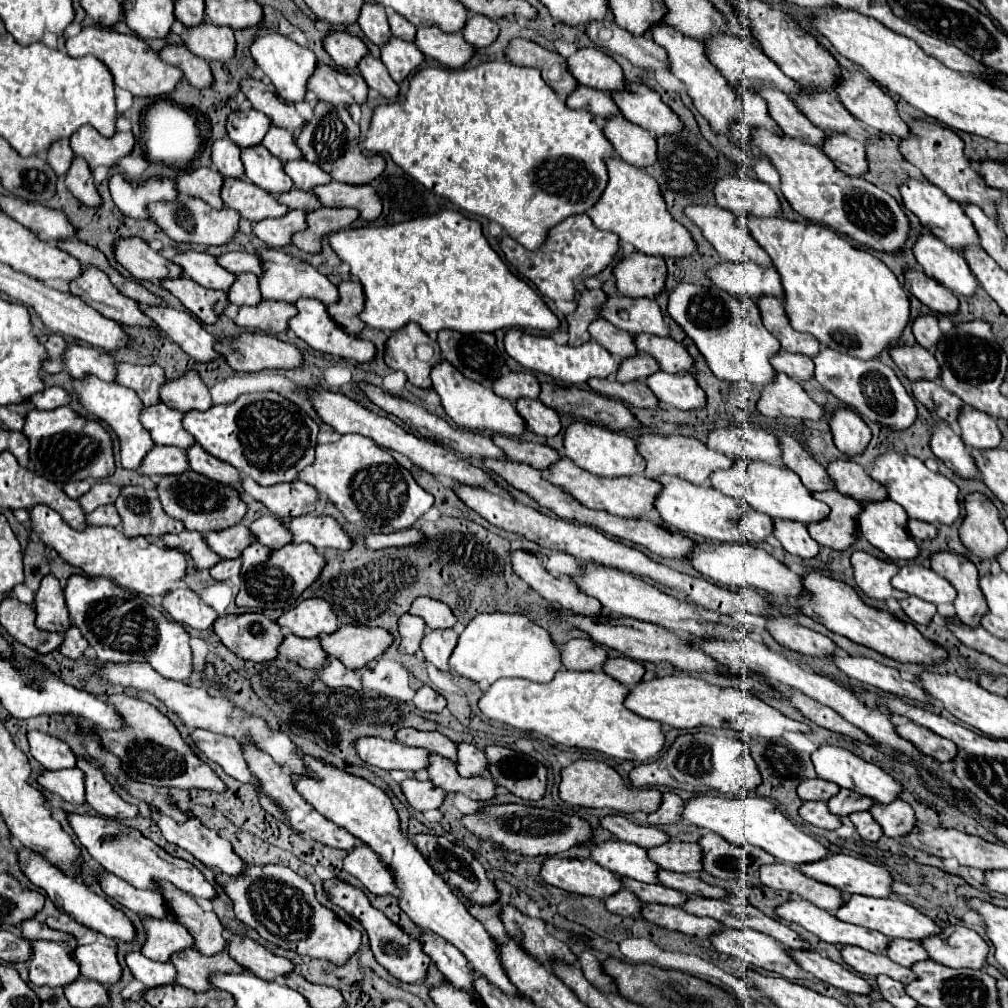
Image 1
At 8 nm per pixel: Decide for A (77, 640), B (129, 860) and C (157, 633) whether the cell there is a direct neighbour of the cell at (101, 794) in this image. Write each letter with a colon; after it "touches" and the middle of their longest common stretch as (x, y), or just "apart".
A: apart
B: touches (110, 817)
C: apart

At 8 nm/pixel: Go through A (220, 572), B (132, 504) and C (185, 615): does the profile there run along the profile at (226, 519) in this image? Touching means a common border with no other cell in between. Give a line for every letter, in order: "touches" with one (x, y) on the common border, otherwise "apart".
A: apart
B: touches (167, 512)
C: apart

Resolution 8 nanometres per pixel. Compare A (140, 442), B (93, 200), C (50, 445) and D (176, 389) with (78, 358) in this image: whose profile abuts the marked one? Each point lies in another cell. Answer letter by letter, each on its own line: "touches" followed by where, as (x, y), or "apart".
A: touches (94, 376)
B: apart
C: apart
D: apart

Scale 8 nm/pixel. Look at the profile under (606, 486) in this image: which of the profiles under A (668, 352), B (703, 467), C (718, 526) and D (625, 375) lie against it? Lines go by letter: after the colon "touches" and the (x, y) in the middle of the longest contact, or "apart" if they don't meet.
A: apart
B: touches (648, 477)
C: touches (657, 494)
D: apart

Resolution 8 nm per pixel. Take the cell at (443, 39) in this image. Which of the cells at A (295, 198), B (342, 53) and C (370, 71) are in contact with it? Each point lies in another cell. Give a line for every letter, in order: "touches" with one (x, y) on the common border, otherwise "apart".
A: apart
B: apart
C: apart

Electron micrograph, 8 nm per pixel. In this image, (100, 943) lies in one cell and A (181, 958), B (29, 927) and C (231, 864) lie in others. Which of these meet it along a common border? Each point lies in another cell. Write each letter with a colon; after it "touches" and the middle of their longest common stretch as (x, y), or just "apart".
A: apart
B: touches (60, 930)
C: apart

